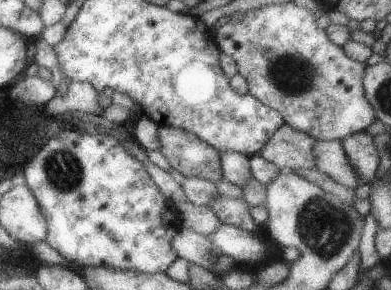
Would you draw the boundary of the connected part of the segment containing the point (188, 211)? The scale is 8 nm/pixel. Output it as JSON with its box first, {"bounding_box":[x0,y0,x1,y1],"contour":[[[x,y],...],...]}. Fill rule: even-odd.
{"bounding_box":[174,200,223,236],"contour":[[[189,200],[174,205],[182,225],[205,236],[218,232],[223,224],[211,207],[197,206]]]}

